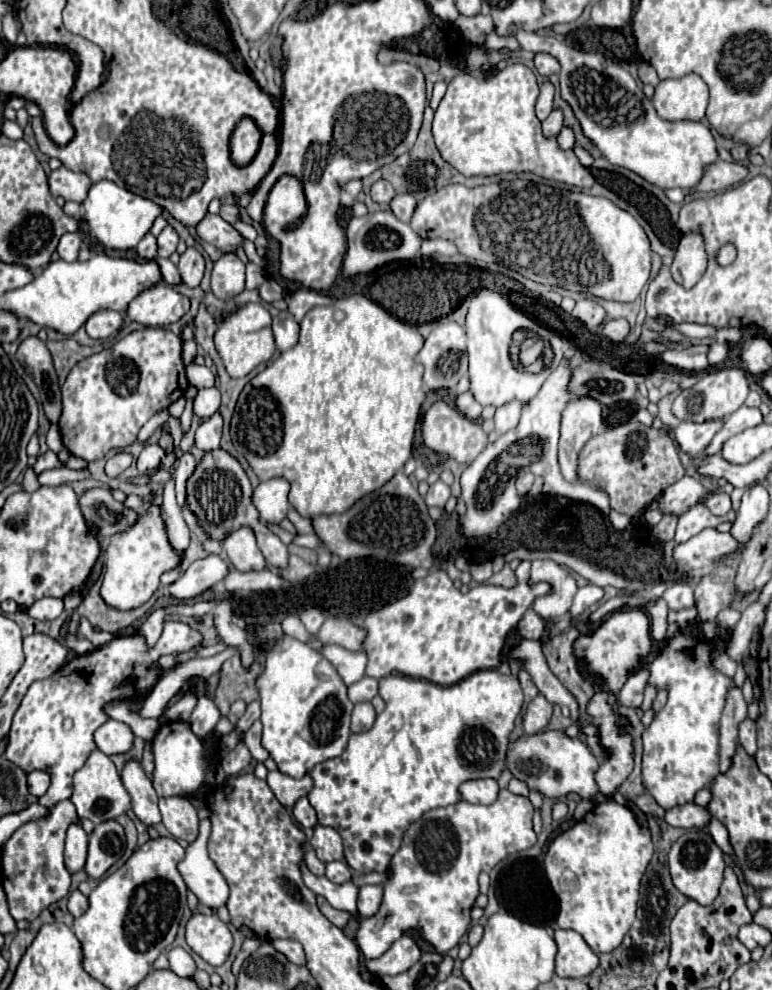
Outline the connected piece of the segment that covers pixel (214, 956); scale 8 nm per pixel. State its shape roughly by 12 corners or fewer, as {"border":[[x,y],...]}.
{"border":[[194,912],[186,942],[210,966],[222,966],[234,938],[216,914]]}

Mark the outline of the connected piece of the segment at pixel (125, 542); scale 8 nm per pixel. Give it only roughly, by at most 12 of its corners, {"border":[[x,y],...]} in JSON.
{"border":[[158,508],[114,534],[100,596],[138,608],[182,554]]}

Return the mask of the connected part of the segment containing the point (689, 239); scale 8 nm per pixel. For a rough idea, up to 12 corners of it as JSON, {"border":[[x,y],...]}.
{"border":[[700,232],[682,234],[672,262],[674,280],[694,286],[708,256]]}

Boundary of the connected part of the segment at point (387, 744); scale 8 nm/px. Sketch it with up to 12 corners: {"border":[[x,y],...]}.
{"border":[[392,674],[386,710],[310,774],[348,866],[500,778],[518,678]]}

